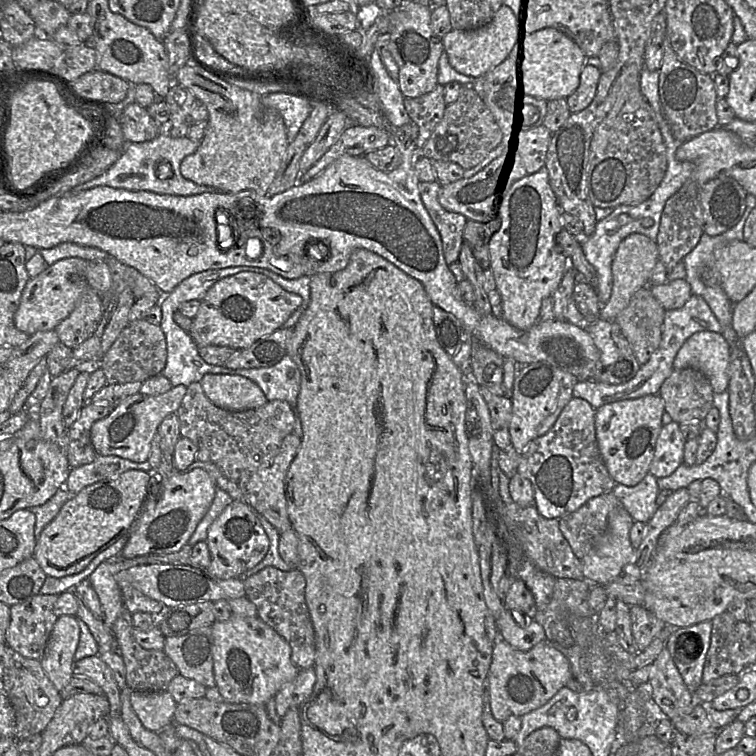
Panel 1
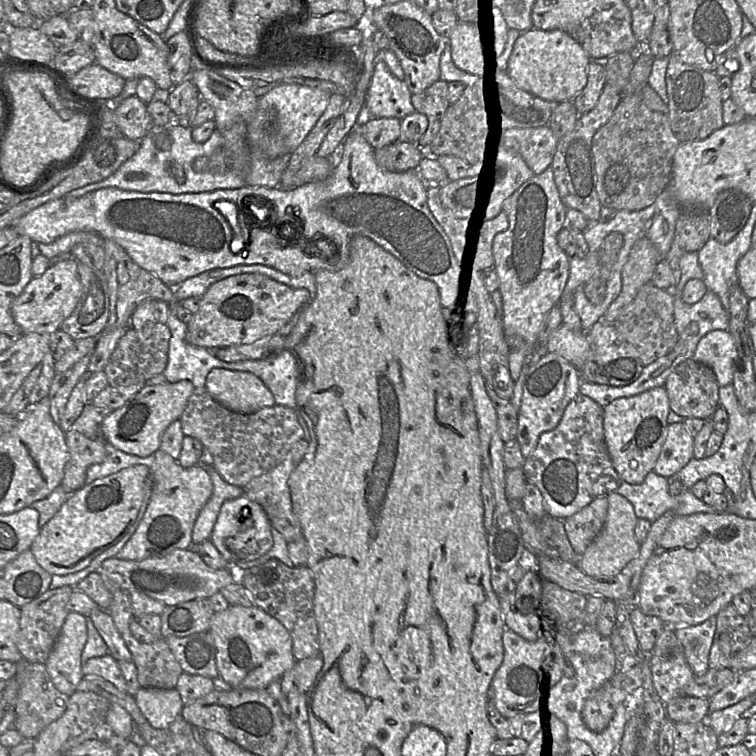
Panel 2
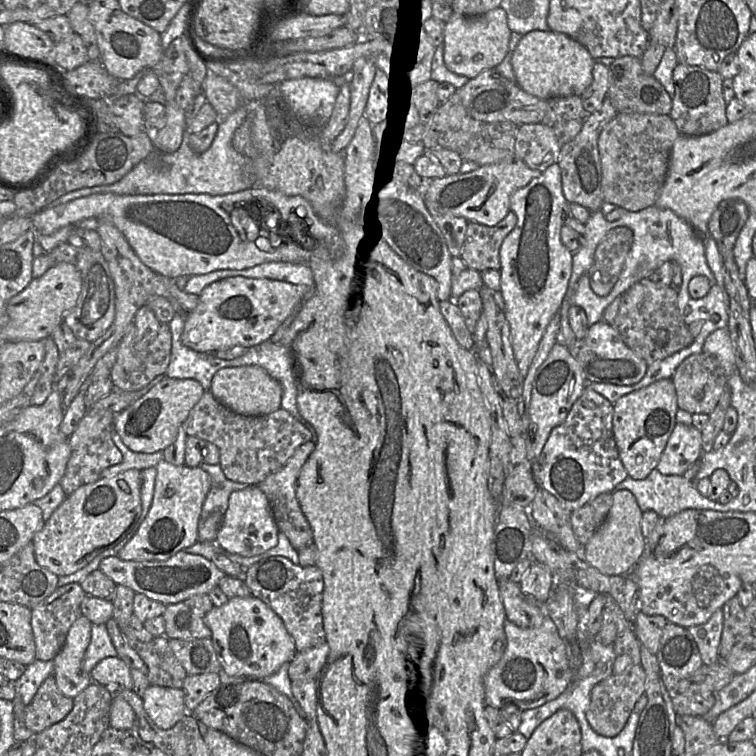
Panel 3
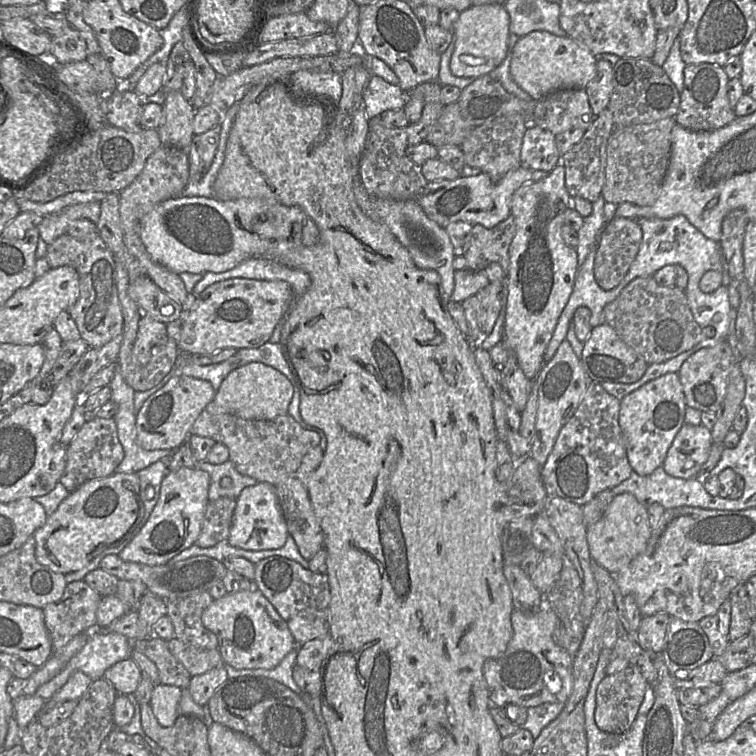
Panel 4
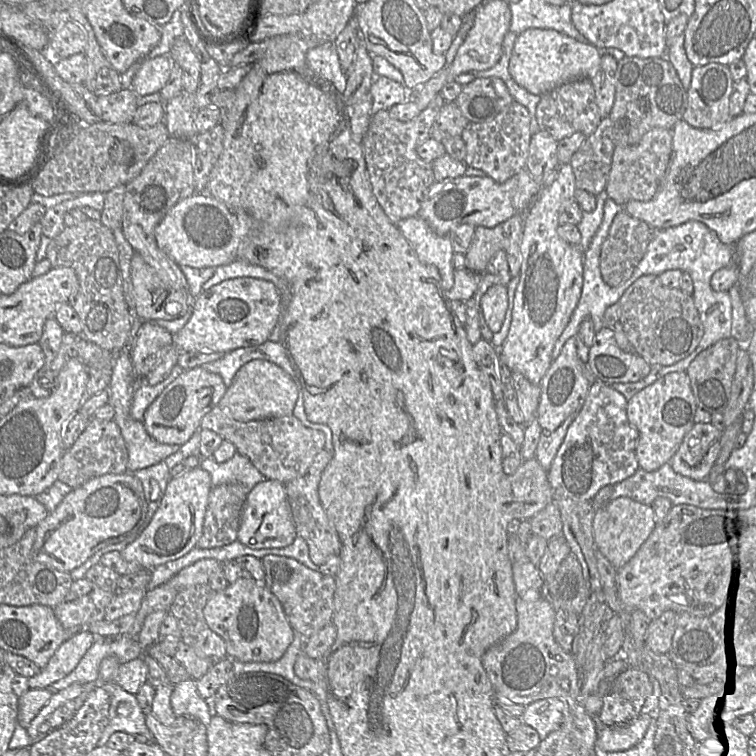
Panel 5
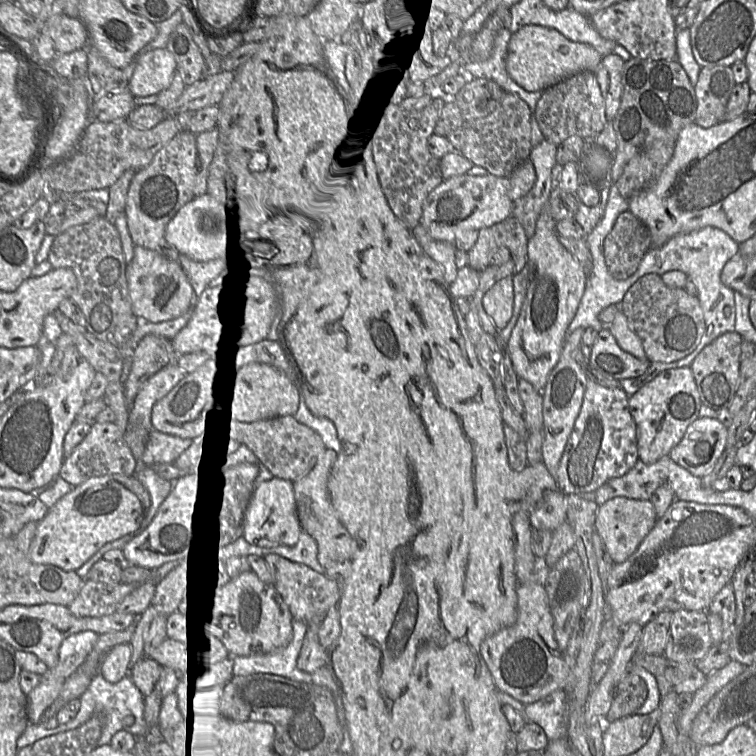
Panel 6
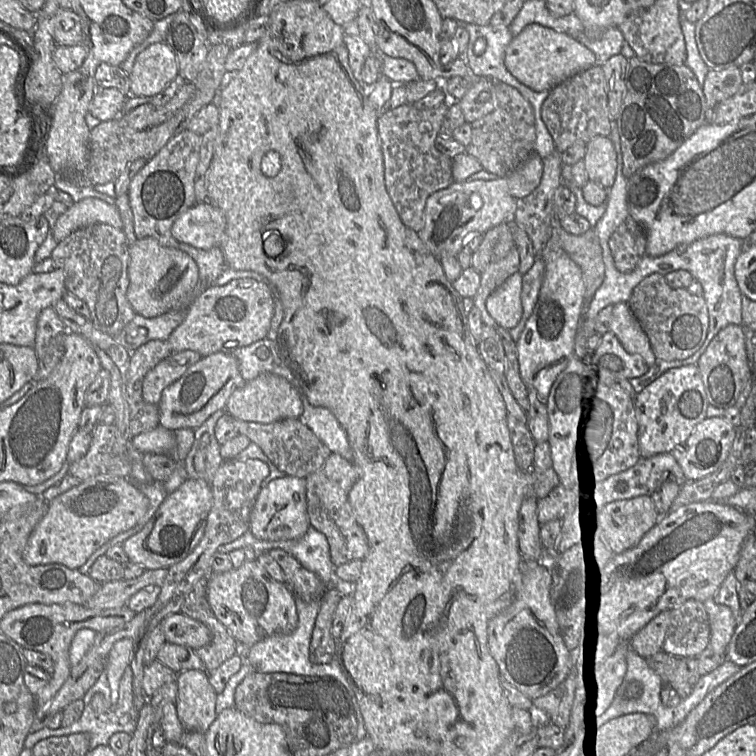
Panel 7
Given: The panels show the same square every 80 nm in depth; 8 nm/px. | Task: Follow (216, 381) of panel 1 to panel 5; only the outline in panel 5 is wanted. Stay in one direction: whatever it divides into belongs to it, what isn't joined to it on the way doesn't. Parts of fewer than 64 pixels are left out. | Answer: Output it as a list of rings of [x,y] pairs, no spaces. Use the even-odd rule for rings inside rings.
[[[252,360],[238,370],[217,406],[240,422],[290,416],[293,415],[298,390],[299,382],[278,365],[267,360]]]

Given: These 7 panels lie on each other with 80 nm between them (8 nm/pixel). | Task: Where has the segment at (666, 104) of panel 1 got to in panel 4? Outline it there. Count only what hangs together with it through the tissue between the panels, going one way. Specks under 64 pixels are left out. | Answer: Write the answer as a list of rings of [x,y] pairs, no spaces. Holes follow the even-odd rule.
[[[715,64],[686,65],[683,77],[684,87],[680,91],[680,105],[674,118],[677,124],[692,131],[714,131],[735,119],[727,95],[729,78],[723,67]]]

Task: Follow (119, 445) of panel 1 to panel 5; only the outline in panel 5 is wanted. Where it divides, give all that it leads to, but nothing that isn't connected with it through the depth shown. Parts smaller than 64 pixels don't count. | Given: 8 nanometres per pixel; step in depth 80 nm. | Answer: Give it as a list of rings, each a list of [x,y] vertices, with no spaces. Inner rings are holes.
[[[198,366],[184,370],[149,405],[143,424],[148,434],[163,444],[185,444],[200,427],[202,418],[216,407],[227,390],[222,377]]]

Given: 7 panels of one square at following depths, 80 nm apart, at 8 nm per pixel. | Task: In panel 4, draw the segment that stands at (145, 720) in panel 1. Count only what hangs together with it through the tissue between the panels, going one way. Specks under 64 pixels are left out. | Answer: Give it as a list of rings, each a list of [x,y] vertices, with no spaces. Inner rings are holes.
[[[157,684],[154,686],[149,705],[159,724],[170,727],[179,716],[182,689],[177,686]]]

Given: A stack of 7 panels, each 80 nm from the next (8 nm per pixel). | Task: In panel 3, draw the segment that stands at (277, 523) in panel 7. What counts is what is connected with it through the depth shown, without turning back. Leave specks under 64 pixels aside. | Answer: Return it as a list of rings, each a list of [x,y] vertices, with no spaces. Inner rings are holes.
[[[250,485],[230,495],[215,542],[227,553],[252,557],[277,546],[278,535],[279,529],[266,495],[258,486]]]

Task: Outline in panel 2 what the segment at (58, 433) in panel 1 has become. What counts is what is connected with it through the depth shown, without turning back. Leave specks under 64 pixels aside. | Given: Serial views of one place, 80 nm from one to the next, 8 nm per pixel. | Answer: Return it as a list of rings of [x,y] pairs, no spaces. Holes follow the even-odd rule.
[[[87,355],[66,372],[55,375],[51,383],[48,399],[50,401],[51,417],[57,425],[60,424],[74,387],[81,379],[88,376],[89,364],[90,355]]]

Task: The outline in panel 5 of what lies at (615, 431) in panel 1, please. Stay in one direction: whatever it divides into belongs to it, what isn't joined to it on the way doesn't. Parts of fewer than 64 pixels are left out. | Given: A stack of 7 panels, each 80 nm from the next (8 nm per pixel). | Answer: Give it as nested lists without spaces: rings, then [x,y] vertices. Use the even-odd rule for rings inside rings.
[[[686,371],[664,375],[627,401],[627,418],[638,433],[636,457],[639,468],[652,472],[670,461],[685,434],[695,424],[697,408]]]

